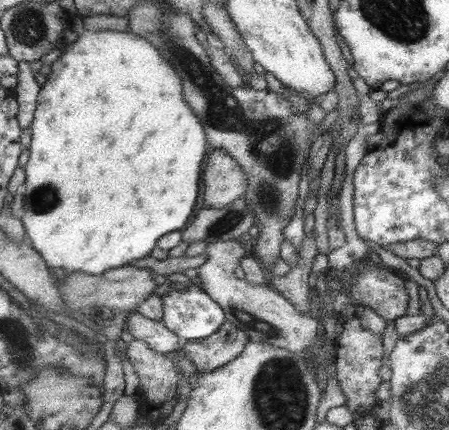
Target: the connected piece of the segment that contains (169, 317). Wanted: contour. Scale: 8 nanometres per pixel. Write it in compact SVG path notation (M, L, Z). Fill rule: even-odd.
M194 281L186 283L184 289L165 292L161 295L161 300L164 302L164 315L161 317L161 322L182 342L206 339L224 323L225 315L222 315L221 306L209 294L194 285Z

